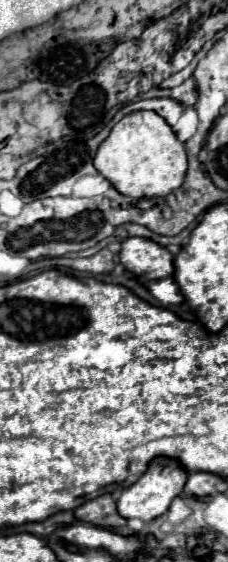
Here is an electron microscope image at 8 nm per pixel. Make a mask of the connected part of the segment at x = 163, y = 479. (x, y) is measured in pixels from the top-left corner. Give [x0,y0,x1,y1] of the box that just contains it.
[117,458,187,522]

